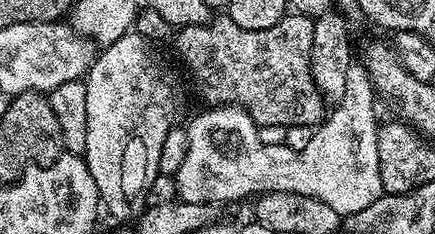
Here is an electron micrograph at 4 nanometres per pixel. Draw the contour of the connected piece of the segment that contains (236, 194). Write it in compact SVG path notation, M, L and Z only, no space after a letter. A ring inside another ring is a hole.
M350 74L347 78L344 98L334 107L337 108L334 112L332 109L331 115L328 118L316 125L311 142L307 142L307 146L301 152L291 150L285 143L275 146L263 145L257 133L259 125L249 117L247 110L237 107L236 104L206 107L204 109L206 112L201 112L193 121L188 121L189 141L187 142L187 158L183 158L183 166L179 166L179 170L175 174L176 195L187 202L224 206L228 200L241 200L244 196L253 198L258 194L266 192L294 192L295 194L307 194L311 198L319 198L319 202L327 202L327 206L331 206L331 210L335 210L342 218L350 216L352 212L367 210L367 206L371 206L371 202L375 202L383 195L381 191L381 179L379 178L379 146L377 145L379 117L377 117L376 110L373 109L373 100L375 101L375 93L373 85L369 82L369 77L364 74L358 74L358 76L357 74Z

